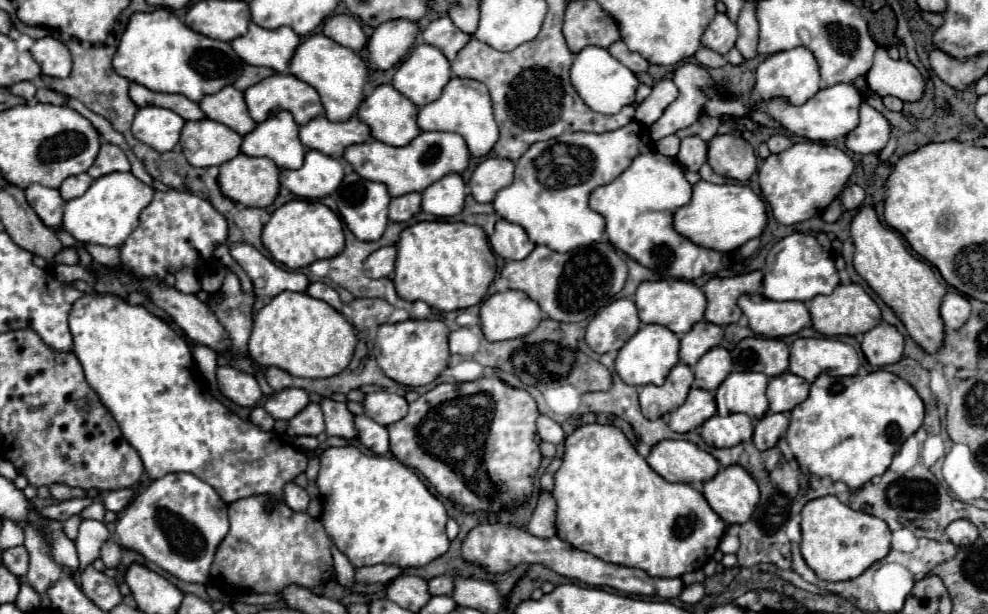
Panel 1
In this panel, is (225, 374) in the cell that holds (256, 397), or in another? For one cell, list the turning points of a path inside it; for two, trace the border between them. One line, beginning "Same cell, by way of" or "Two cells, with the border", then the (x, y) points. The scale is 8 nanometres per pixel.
Same cell, by way of (241, 379), (231, 377)

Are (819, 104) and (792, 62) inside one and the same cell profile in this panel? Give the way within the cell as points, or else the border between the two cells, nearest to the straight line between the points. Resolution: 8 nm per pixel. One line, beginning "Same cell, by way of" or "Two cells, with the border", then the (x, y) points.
Two cells, with the border (760, 99), (787, 97), (792, 103), (803, 105), (810, 97), (814, 97), (821, 88)

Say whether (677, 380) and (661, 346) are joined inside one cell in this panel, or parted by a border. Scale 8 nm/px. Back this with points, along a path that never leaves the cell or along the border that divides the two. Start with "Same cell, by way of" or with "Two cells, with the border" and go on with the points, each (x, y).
Two cells, with the border (639, 388), (641, 386), (649, 384), (657, 386), (663, 385), (664, 381), (668, 378), (670, 371), (679, 362)

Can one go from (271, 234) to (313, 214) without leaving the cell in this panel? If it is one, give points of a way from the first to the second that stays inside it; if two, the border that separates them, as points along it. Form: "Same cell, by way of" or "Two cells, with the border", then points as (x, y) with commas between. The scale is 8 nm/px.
Same cell, by way of (292, 226)

